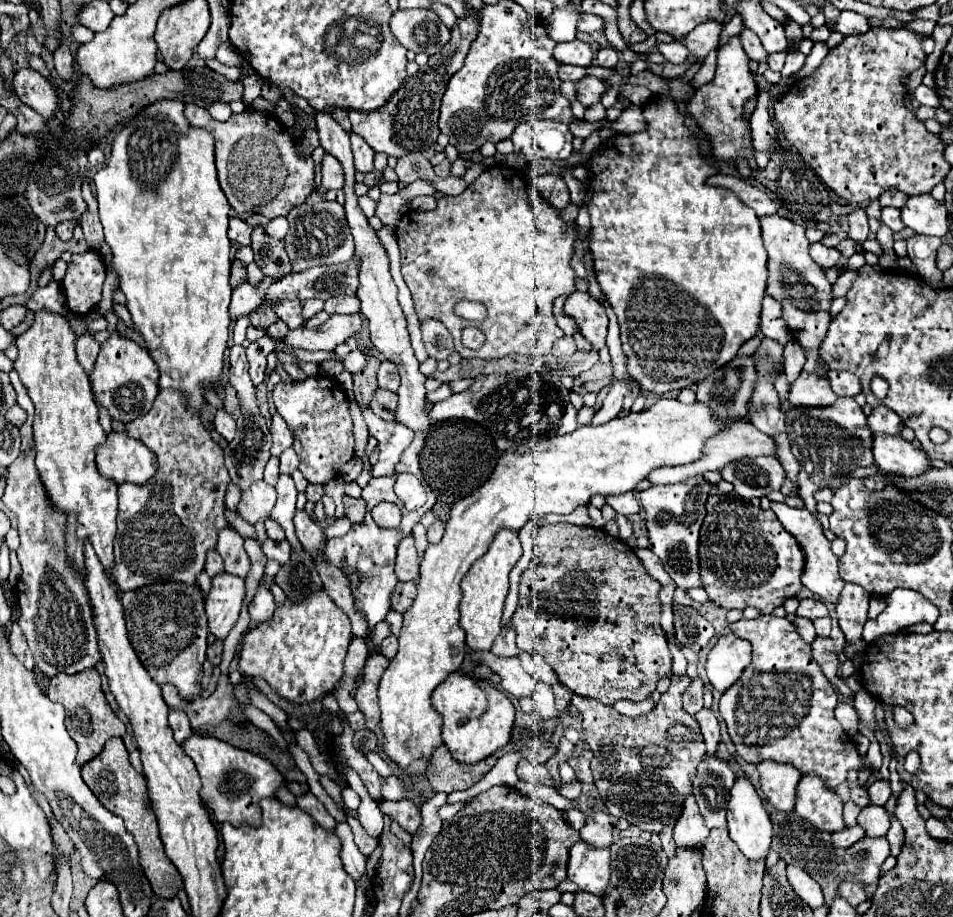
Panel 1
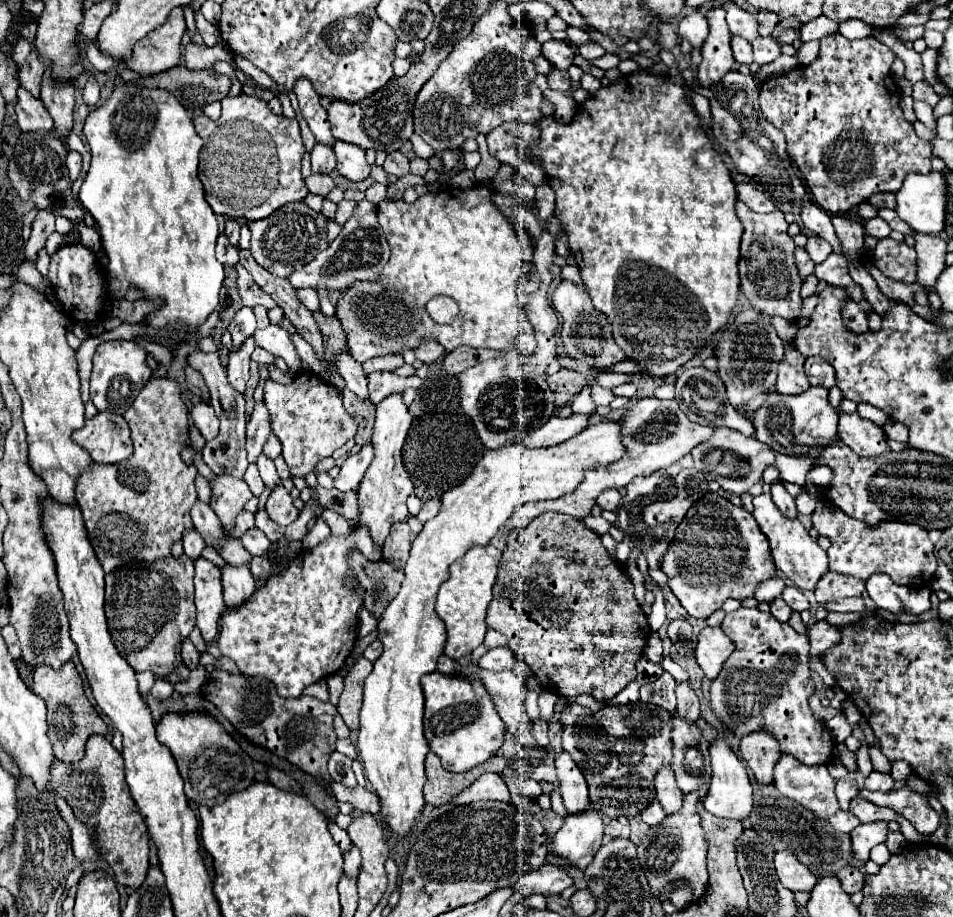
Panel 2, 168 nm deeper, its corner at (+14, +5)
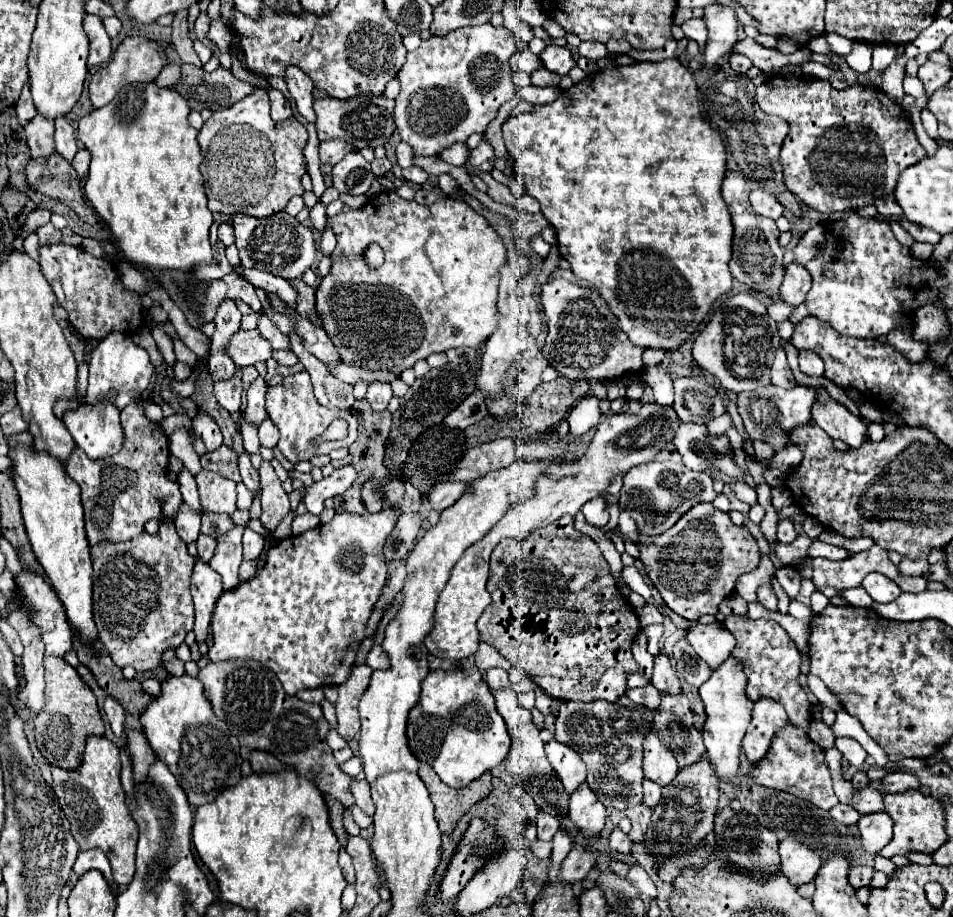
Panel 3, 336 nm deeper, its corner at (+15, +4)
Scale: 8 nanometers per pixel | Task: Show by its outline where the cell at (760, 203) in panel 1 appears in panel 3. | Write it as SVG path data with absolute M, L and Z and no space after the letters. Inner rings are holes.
M754 189L750 193L750 205L758 215L764 215L770 219L778 219L784 213L784 207L780 205L780 201L762 189Z

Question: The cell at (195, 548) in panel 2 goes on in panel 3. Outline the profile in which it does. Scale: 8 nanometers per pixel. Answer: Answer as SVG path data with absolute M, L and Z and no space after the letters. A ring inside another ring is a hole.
M182 507L174 525L176 525L180 539L186 545L196 543L196 539L200 535L200 515L196 515L196 511L188 511L188 507Z

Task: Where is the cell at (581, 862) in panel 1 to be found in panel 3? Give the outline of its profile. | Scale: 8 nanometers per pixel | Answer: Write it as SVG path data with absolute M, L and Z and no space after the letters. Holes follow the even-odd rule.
M584 783L584 787L580 787L580 791L574 791L570 795L568 817L578 827L578 831L582 833L582 837L586 837L586 839L598 839L600 831L604 829L606 809L596 799L596 795L592 793L592 789Z

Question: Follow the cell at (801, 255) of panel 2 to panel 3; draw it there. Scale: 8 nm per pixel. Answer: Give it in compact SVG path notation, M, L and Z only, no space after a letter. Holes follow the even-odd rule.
M790 263L786 267L784 283L780 289L784 291L784 301L798 307L800 303L804 303L804 295L808 295L810 287L812 287L812 277L808 271L804 271L804 265Z

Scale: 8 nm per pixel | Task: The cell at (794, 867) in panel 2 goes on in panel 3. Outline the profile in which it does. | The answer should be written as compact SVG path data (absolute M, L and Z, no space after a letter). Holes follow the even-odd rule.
M784 839L778 847L778 855L780 871L794 887L810 883L822 867L820 857L812 849L800 845L796 839Z

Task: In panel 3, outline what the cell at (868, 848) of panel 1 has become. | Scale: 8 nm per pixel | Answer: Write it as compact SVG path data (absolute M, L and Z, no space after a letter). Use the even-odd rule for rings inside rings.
M884 811L876 815L860 817L858 829L860 829L862 847L868 853L878 853L892 839L892 819Z

